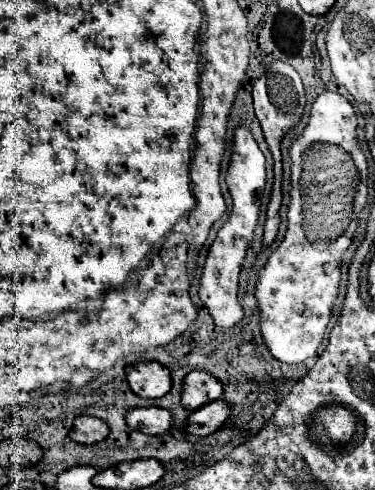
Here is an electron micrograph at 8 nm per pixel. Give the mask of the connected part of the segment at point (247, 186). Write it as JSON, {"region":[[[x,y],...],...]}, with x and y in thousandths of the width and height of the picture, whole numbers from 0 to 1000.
{"region":[[[632,255],[621,271],[621,316],[605,345],[605,382],[621,402],[621,431],[605,455],[584,467],[568,500],[557,504],[552,533],[536,561],[531,606],[541,627],[563,639],[573,663],[621,667],[648,647],[648,631],[632,618],[632,573],[643,553],[643,533],[653,529],[664,492],[675,484],[675,467],[691,447],[691,394],[707,382],[707,320],[685,300],[669,267],[653,255]]]}

